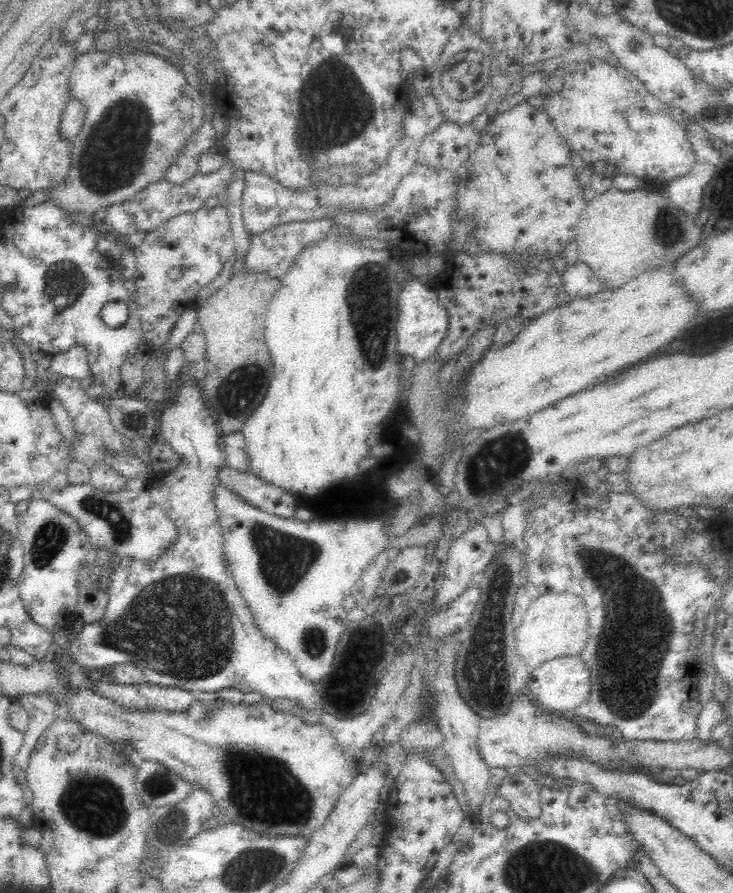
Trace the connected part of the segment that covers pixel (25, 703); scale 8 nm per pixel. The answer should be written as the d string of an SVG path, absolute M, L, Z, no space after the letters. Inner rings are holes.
M40 692L40 694L34 695L18 694L13 698L12 702L24 707L29 716L29 725L23 732L22 746L13 762L15 777L20 782L19 785L22 786L22 790L24 790L26 807L29 809L33 801L33 794L27 785L26 778L29 758L36 748L42 733L54 722L57 701L49 692Z

